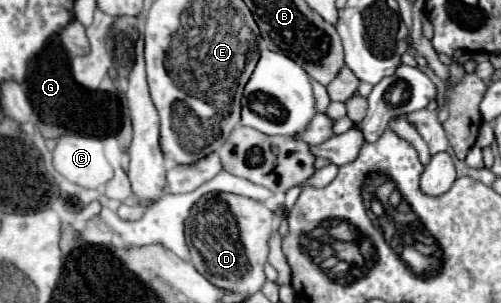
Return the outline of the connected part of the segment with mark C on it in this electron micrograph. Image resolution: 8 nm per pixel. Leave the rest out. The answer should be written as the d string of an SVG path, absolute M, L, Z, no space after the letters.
M66 133L56 139L52 151L54 169L82 187L100 187L112 179L112 167L98 137Z

